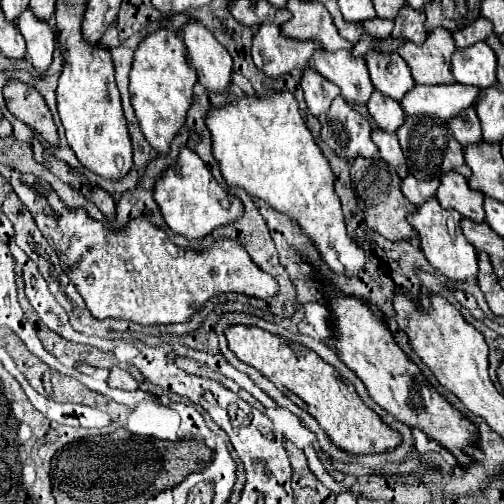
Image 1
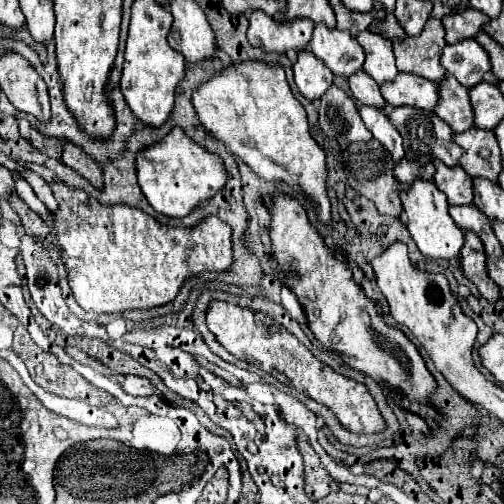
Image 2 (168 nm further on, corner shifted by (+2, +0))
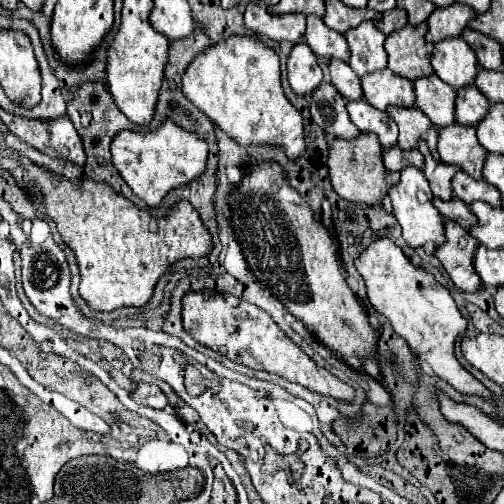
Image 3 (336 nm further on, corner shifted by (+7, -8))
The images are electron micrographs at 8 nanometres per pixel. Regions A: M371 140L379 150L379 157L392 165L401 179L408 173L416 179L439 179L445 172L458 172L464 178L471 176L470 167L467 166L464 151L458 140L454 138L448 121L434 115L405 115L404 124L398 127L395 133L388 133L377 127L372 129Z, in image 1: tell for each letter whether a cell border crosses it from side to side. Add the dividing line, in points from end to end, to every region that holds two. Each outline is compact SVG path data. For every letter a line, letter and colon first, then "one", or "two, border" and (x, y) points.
A: two, border (395, 133), (403, 153), (409, 172)

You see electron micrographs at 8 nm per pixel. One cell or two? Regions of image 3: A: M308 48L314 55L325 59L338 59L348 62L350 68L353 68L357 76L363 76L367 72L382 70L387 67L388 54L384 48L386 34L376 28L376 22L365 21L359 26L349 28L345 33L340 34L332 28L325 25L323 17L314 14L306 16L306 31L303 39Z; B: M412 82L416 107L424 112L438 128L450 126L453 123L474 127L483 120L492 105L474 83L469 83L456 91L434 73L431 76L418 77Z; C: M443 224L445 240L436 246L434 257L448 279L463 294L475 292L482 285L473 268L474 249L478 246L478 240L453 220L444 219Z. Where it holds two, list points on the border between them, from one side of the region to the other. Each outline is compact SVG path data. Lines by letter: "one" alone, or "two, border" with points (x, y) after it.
A: two, border (343, 34), (342, 36), (349, 50), (348, 61)
B: two, border (456, 91), (454, 93), (454, 122)
C: one

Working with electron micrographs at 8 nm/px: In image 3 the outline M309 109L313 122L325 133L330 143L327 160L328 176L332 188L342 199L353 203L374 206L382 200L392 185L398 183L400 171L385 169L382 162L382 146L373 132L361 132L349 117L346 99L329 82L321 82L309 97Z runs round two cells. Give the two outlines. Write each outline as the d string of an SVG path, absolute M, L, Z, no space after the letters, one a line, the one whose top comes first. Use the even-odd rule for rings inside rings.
M321 82L309 97L309 109L313 122L325 133L328 142L336 138L353 139L361 130L351 122L346 99L329 82Z
M361 132L353 139L338 137L330 142L328 153L326 165L329 168L330 183L336 194L347 201L368 206L382 204L392 185L400 179L400 171L385 169L382 162L382 146L373 132Z

